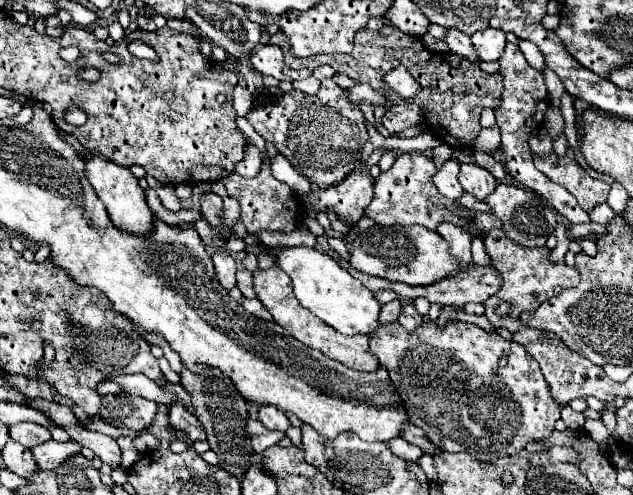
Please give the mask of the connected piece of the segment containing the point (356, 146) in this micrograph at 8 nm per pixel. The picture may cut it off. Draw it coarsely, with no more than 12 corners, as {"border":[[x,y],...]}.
{"border":[[325,79],[245,117],[329,189],[361,161],[361,109]]}

